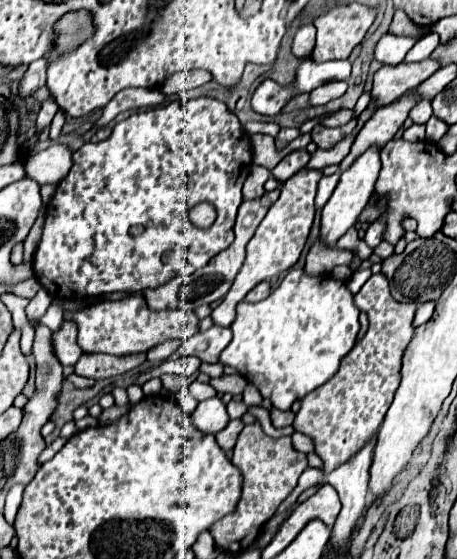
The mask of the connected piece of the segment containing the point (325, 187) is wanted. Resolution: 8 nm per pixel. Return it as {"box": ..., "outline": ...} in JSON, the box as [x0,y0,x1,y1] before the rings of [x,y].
{"box":[316,173,340,207],"outline":[[[334,173],[330,177],[322,177],[318,183],[318,193],[316,193],[316,207],[324,207],[324,203],[330,199],[336,183],[340,179],[340,173]]]}

